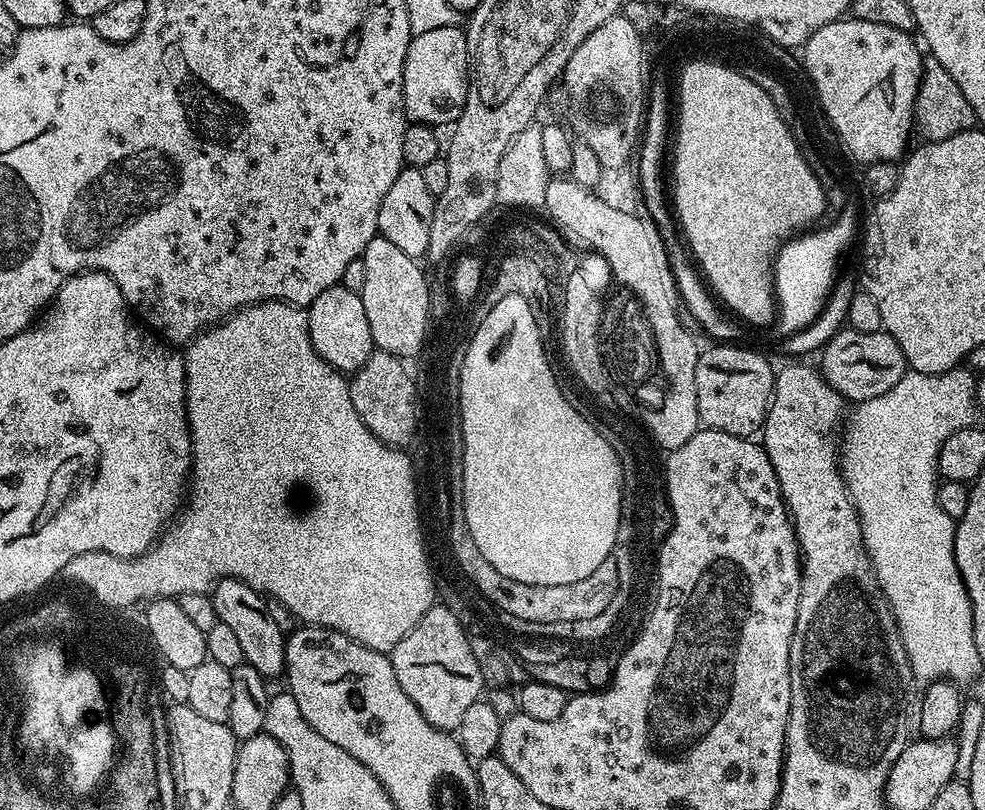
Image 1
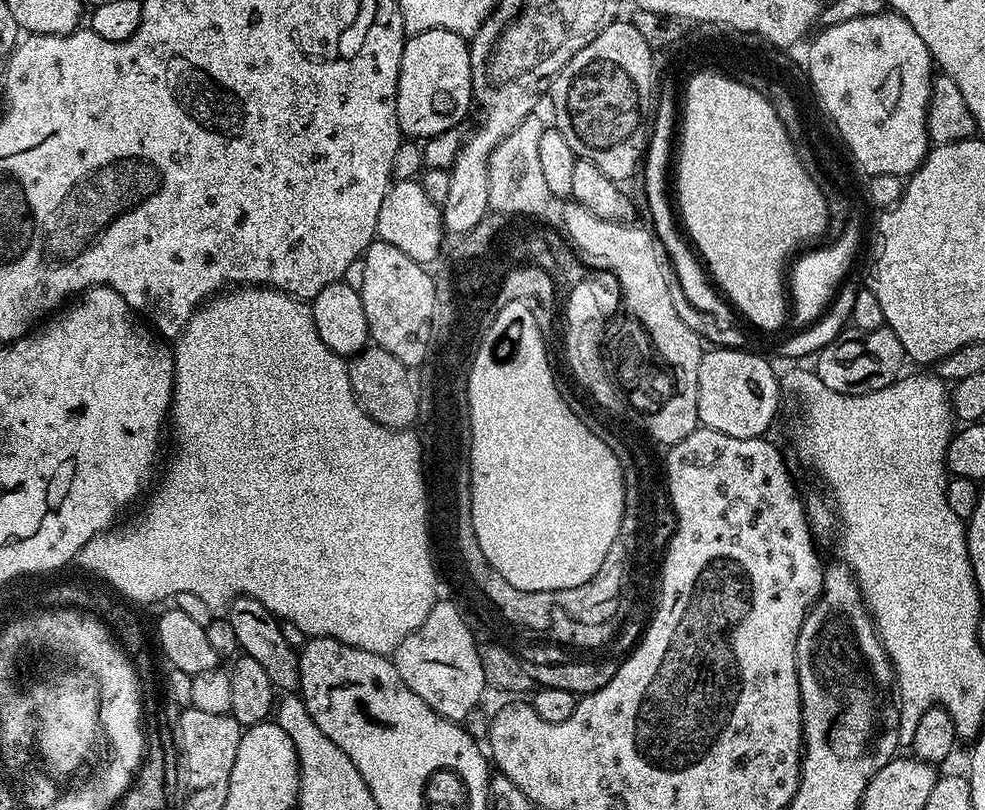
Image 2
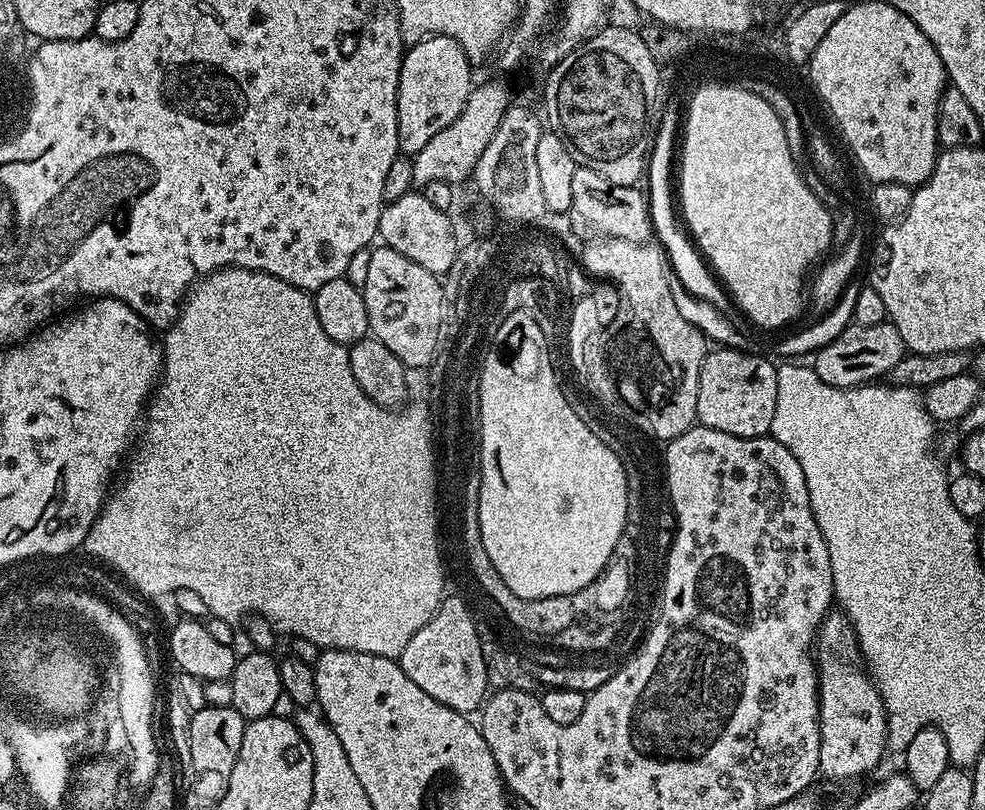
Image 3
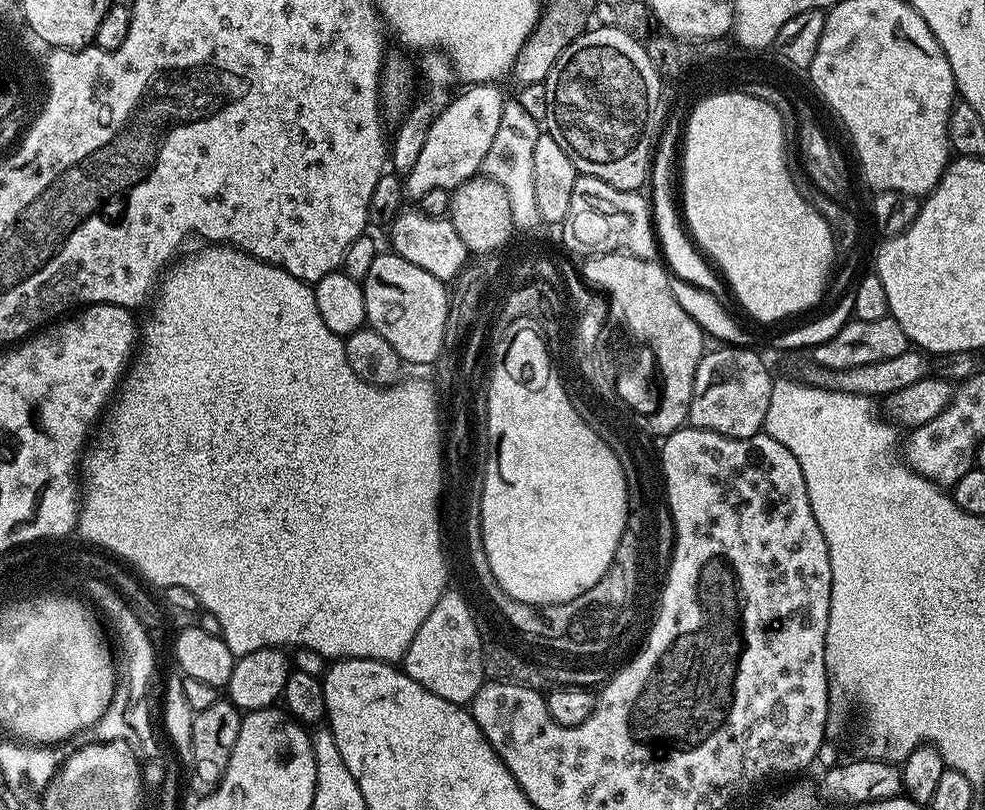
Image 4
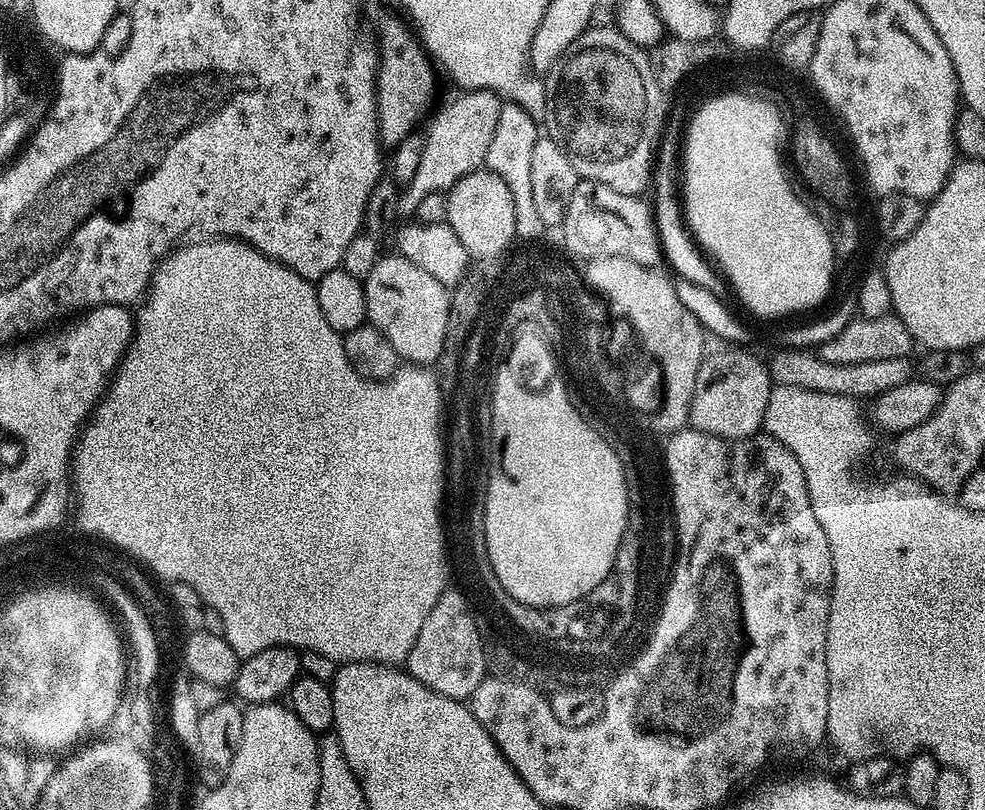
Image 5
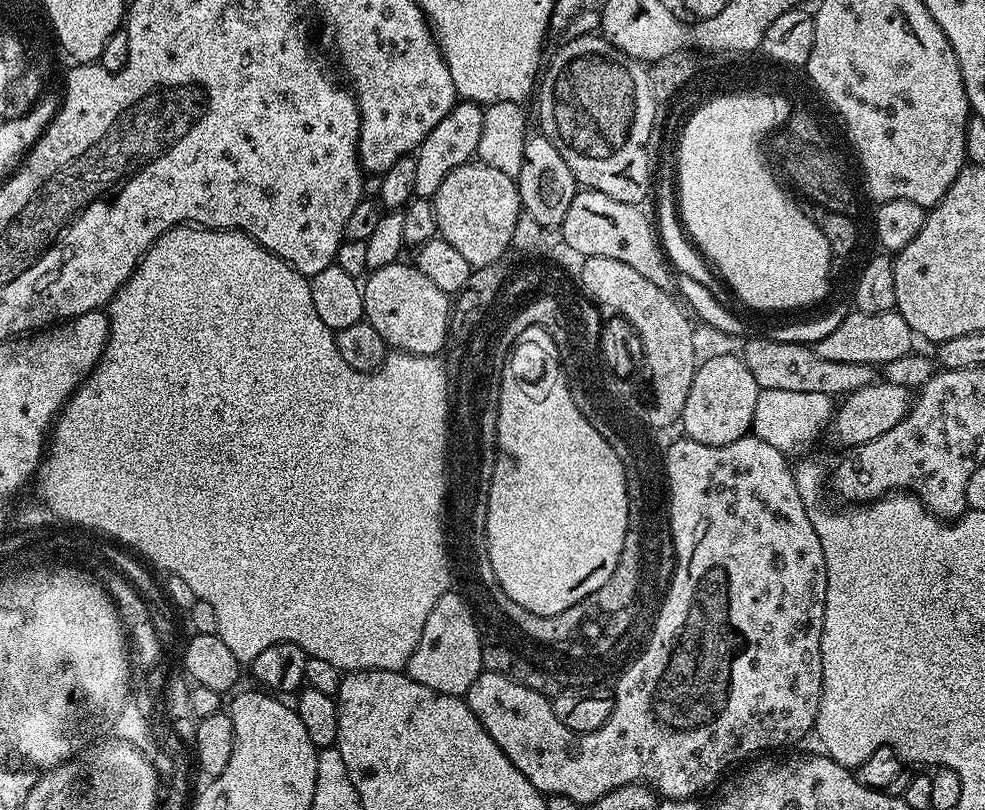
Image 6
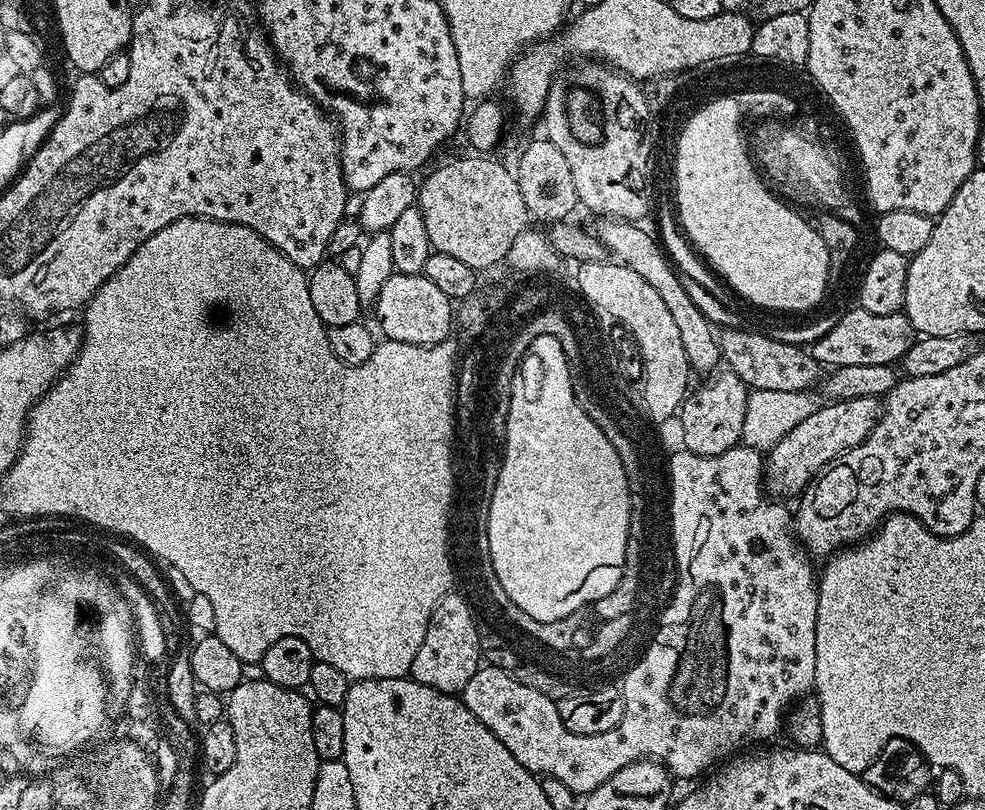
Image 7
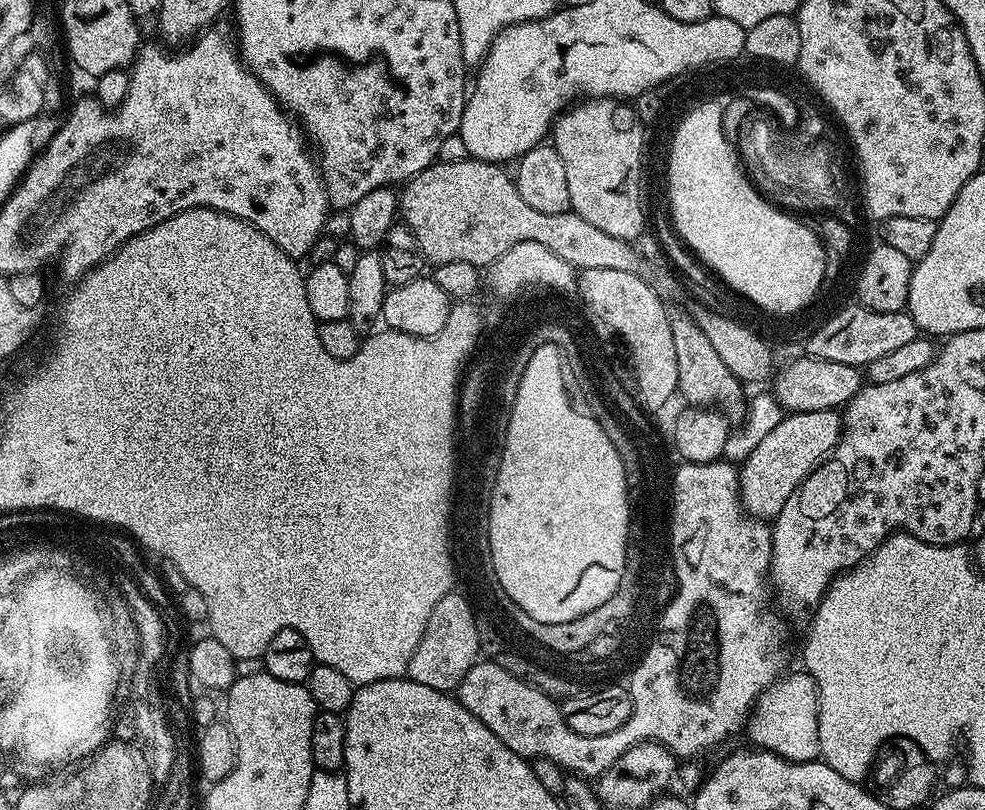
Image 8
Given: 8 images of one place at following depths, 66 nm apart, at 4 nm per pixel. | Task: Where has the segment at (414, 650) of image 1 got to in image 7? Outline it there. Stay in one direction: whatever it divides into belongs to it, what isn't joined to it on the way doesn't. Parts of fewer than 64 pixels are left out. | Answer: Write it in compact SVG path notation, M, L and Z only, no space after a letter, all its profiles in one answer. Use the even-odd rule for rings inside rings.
M455 598L438 602L426 626L426 638L422 638L422 646L418 646L418 654L414 654L411 679L439 692L460 694L463 693L466 682L474 678L474 674L481 666L478 630L475 628L475 614L471 605Z

